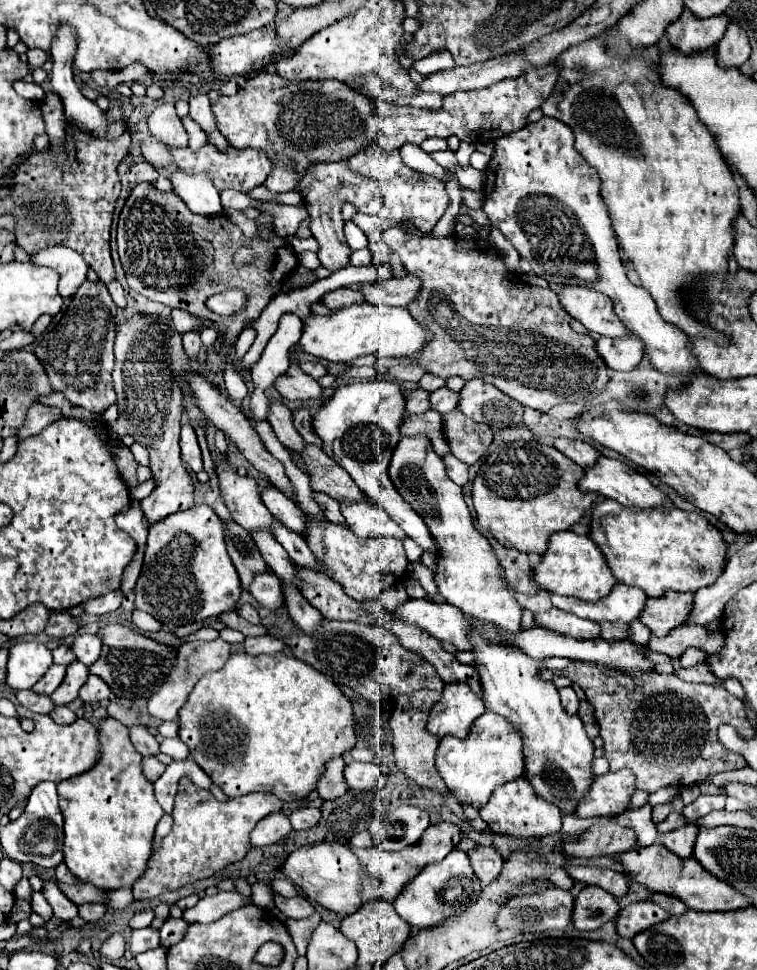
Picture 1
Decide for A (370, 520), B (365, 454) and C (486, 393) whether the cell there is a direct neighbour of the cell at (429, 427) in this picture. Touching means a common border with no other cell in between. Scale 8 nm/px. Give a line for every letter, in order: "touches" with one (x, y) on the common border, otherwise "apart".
A: apart
B: touches (400, 424)
C: apart

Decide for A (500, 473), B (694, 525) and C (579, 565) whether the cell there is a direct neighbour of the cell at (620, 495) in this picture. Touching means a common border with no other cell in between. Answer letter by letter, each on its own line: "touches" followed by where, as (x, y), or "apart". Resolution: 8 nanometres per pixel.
A: touches (582, 490)
B: touches (643, 508)
C: apart

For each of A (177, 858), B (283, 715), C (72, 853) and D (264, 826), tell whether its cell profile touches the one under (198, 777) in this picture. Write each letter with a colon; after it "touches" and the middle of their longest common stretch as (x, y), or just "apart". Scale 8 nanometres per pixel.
A: touches (192, 782)
B: touches (201, 769)
C: touches (157, 799)
D: apart

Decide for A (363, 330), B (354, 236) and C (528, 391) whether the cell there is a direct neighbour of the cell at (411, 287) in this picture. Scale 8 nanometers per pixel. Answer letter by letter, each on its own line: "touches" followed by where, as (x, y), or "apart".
A: touches (385, 305)
B: apart
C: touches (419, 289)

